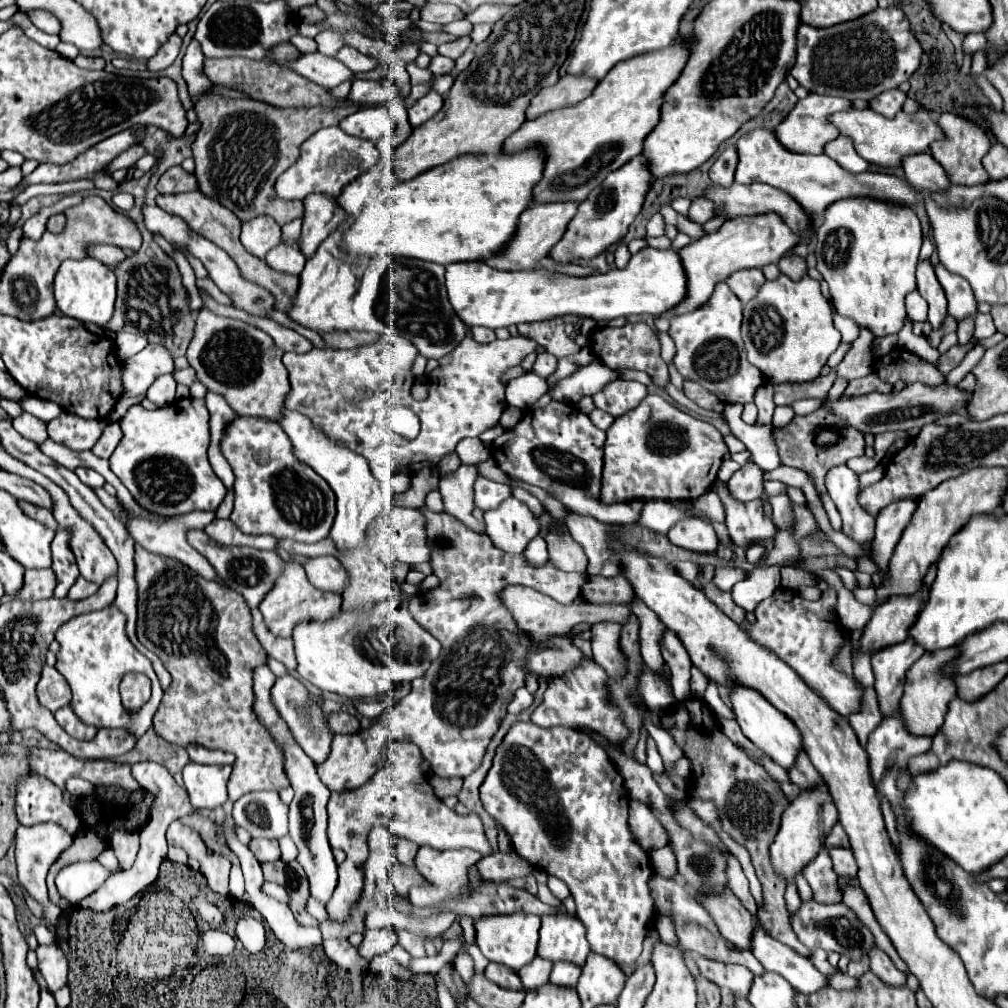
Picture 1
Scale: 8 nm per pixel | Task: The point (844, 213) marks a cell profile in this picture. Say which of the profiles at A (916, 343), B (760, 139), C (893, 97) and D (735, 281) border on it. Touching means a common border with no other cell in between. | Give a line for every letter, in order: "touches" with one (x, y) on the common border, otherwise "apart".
A: touches (903, 324)
B: touches (866, 196)
C: apart
D: apart

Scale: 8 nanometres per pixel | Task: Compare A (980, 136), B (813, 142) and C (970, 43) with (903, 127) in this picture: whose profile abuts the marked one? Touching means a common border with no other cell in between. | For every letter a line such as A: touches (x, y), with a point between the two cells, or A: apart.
A: touches (938, 139)
B: touches (832, 121)
C: apart

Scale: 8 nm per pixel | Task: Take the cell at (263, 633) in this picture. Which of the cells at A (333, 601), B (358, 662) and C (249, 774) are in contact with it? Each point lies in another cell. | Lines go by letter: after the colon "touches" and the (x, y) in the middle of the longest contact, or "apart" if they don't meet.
A: touches (268, 627)
B: touches (295, 652)
C: touches (256, 635)

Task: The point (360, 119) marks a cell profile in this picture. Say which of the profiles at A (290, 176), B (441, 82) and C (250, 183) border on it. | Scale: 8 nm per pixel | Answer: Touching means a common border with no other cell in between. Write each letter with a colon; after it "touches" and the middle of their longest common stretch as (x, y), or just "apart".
A: touches (351, 134)
B: apart
C: touches (347, 116)

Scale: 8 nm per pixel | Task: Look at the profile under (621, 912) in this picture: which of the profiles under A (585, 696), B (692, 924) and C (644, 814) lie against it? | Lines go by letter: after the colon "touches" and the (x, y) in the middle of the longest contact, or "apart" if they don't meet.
A: touches (552, 726)
B: touches (650, 894)
C: touches (632, 833)

